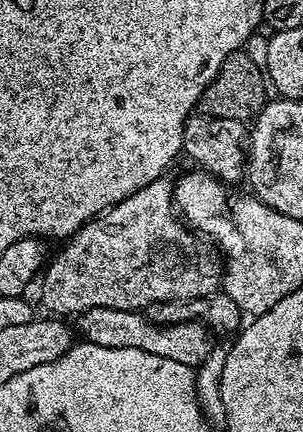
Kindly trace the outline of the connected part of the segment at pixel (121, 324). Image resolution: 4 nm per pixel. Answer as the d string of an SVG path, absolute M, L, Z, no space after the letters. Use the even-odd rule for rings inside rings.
M91 307L80 312L75 318L75 330L88 344L109 349L143 349L146 353L160 355L194 369L207 360L215 347L212 333L199 321L157 324L140 311L114 310L112 307Z

